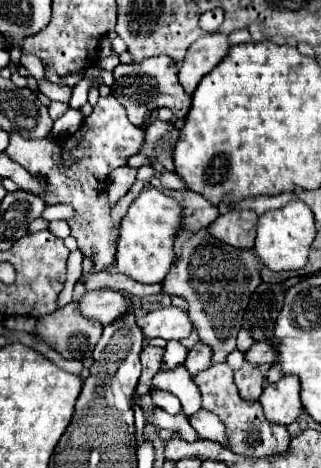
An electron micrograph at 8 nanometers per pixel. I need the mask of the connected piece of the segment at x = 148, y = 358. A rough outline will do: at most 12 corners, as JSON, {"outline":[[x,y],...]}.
{"outline":[[146,345],[140,353],[142,375],[138,395],[150,391],[150,381],[162,367],[164,347]]}

